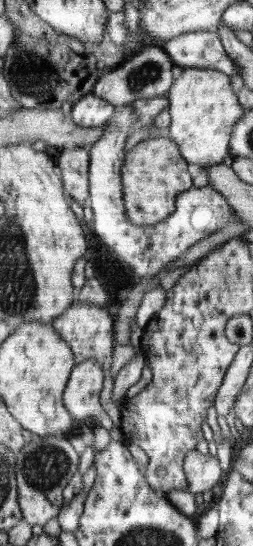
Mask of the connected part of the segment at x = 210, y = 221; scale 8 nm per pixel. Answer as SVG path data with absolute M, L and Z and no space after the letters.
M124 105L124 108L108 123L106 131L102 133L102 139L92 143L89 149L89 200L92 208L93 220L90 228L93 234L98 235L108 244L128 266L134 269L134 273L141 278L146 276L158 276L166 274L167 267L186 253L186 250L204 237L220 230L234 214L230 205L218 189L210 185L192 188L181 192L175 200L175 210L172 214L161 220L156 225L139 226L132 224L126 216L126 206L123 200L123 186L121 168L124 164L126 153L126 138L130 134L130 128L139 126L139 116L132 105Z

